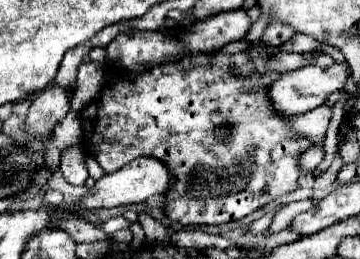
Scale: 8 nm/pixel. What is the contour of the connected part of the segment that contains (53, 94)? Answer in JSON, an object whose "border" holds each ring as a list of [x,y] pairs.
{"border":[[[54,84],[46,90],[42,90],[30,110],[28,110],[28,118],[26,118],[26,136],[42,136],[42,138],[48,138],[54,130],[54,126],[58,124],[58,120],[62,120],[66,116],[66,112],[70,110],[70,94]]]}

